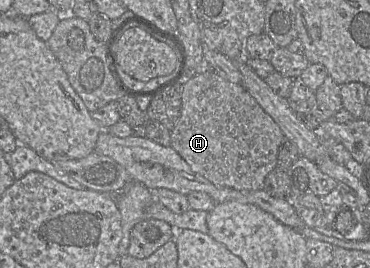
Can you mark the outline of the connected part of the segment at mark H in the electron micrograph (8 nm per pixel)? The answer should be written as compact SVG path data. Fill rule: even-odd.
M206 68L182 83L181 101L181 115L171 131L171 147L191 169L217 186L262 190L265 177L277 167L277 153L285 137L244 86Z

